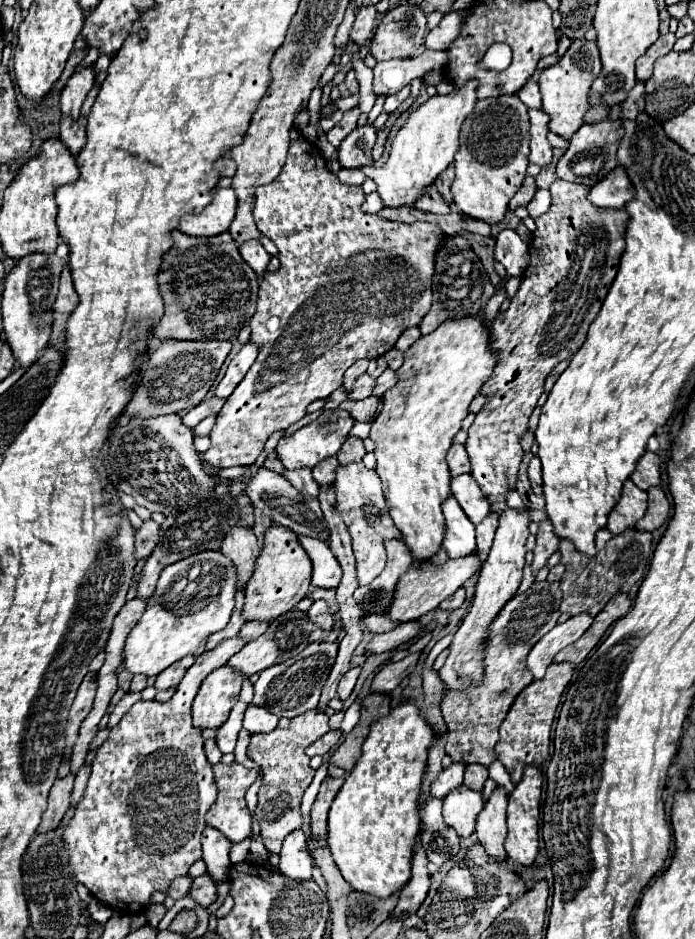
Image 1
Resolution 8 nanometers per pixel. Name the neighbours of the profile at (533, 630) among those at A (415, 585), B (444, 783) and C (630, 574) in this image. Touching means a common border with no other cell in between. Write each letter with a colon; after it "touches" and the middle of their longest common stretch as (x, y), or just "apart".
A: apart
B: touches (460, 761)
C: touches (561, 597)

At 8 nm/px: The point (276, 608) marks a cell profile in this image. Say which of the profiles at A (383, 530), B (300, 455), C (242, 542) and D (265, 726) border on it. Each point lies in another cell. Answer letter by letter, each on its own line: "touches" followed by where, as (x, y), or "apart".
A: apart
B: apart
C: touches (253, 567)
D: apart

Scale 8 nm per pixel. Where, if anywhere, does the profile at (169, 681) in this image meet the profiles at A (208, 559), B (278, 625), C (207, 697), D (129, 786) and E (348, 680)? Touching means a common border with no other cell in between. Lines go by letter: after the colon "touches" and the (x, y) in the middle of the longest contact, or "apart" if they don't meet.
A: touches (176, 661)
B: apart
C: apart
D: touches (186, 672)
E: apart

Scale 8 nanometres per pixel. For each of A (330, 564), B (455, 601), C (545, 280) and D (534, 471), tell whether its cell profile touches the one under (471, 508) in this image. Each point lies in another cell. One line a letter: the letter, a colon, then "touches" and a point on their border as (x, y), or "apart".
A: apart
B: apart
C: touches (481, 489)
D: apart

